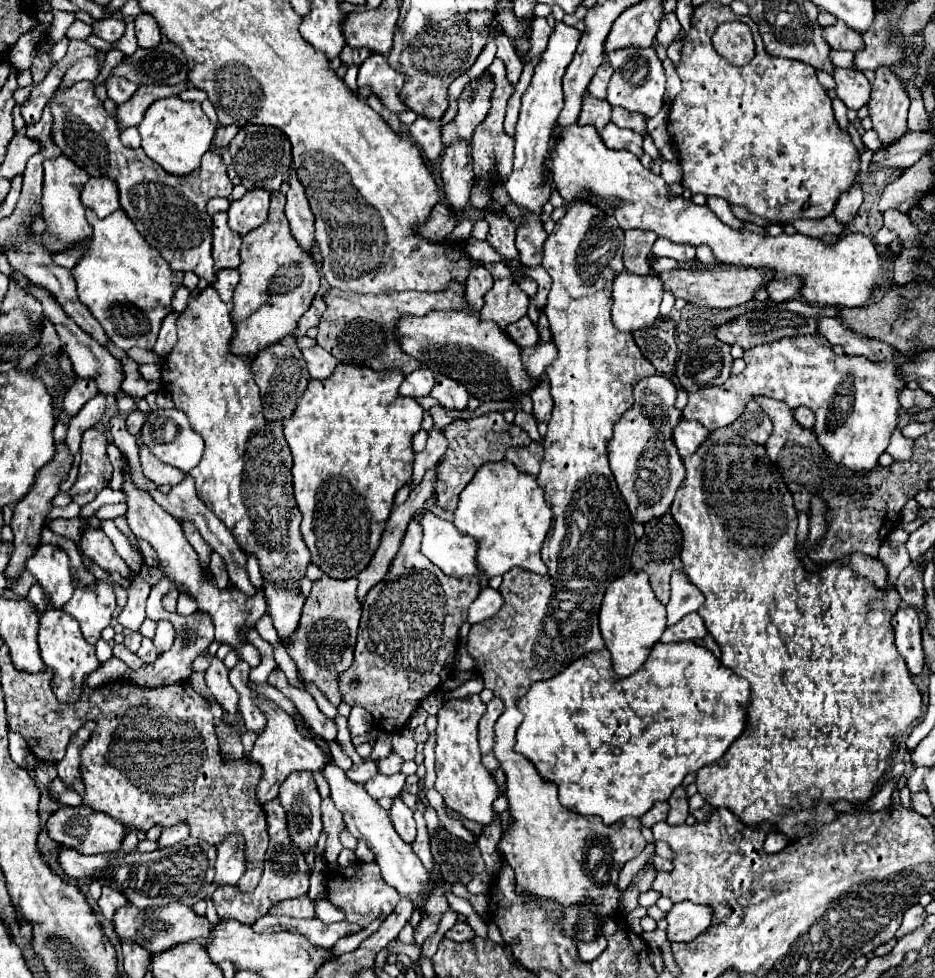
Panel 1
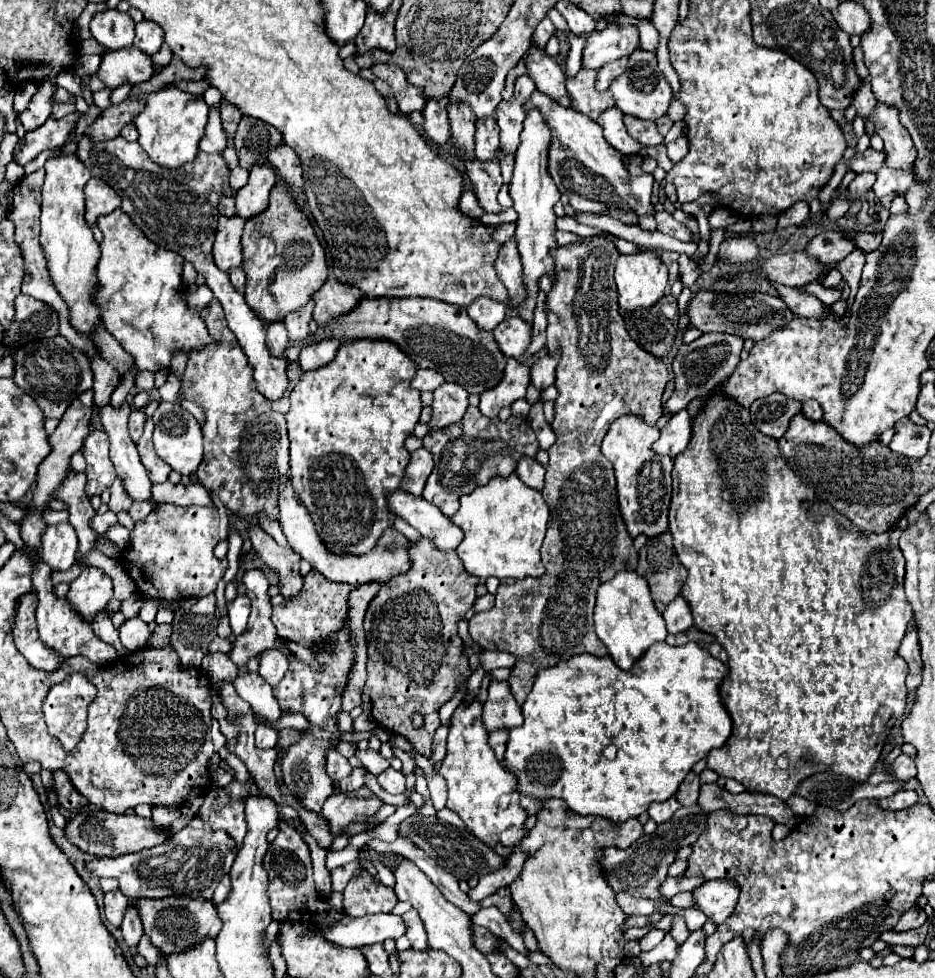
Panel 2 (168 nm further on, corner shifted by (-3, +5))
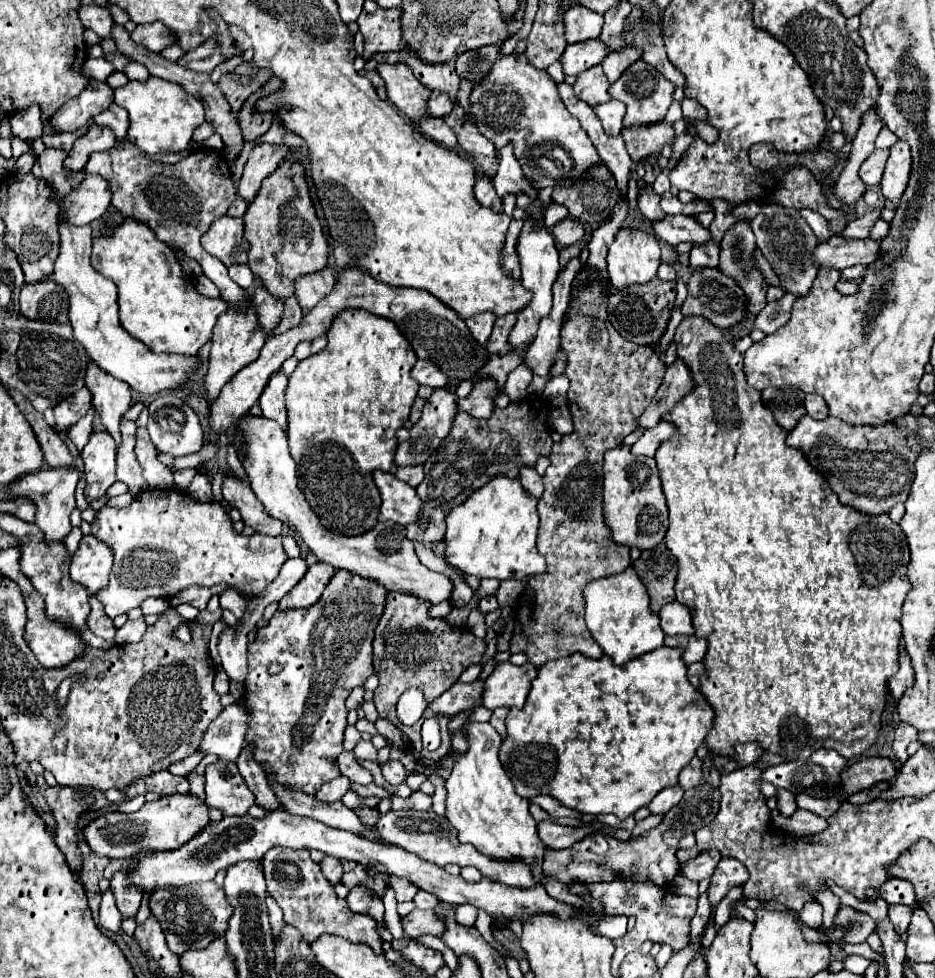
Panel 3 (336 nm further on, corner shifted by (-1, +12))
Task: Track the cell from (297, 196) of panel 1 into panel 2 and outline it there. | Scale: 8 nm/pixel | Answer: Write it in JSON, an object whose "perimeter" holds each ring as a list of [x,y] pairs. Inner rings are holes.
{"perimeter":[[[288,145],[276,147],[270,151],[268,155],[270,163],[276,165],[276,169],[280,171],[280,177],[294,189],[302,189],[302,165],[298,155],[294,153],[294,149],[290,149]]]}

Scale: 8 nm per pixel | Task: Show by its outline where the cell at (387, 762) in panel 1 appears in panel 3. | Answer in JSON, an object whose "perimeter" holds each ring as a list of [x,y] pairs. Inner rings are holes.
{"perimeter":[[[360,740],[360,742],[356,744],[356,748],[354,748],[354,754],[356,754],[356,758],[362,758],[362,760],[376,760],[378,750],[372,746],[372,742]]]}

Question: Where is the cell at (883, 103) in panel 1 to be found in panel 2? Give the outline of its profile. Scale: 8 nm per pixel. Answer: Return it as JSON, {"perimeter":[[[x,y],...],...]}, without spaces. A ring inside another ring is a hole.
{"perimeter":[[[876,103],[870,119],[874,123],[874,131],[884,141],[884,149],[888,153],[886,165],[910,171],[910,165],[916,161],[916,147],[906,127],[900,123],[900,111],[896,107],[886,107],[886,103]]]}

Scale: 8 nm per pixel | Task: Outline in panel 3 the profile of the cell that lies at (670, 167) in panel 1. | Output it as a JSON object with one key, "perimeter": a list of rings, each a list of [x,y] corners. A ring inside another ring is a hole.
{"perimeter":[[[610,100],[610,102],[604,102],[604,104],[596,104],[594,106],[594,112],[596,116],[600,118],[604,130],[610,134],[610,136],[618,136],[620,130],[622,130],[622,118],[624,118],[624,104],[618,102],[618,100]]]}

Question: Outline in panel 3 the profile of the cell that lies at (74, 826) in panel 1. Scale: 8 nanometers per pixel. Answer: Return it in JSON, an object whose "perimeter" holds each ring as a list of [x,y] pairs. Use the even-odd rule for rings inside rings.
{"perimeter":[[[172,794],[164,796],[156,802],[146,802],[138,812],[124,814],[124,812],[110,812],[94,822],[90,822],[84,830],[86,842],[92,848],[94,854],[106,856],[106,858],[120,858],[120,860],[132,860],[136,852],[160,852],[160,850],[172,850],[180,848],[180,844],[186,844],[204,828],[204,824],[222,820],[222,812],[212,812],[206,802],[192,794]]]}

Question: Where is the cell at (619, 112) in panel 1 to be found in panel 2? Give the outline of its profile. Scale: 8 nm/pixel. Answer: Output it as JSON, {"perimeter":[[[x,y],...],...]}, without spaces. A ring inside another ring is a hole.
{"perimeter":[[[624,115],[624,125],[628,133],[638,139],[642,145],[660,145],[662,137],[656,131],[654,121],[644,121],[644,119],[634,119],[632,115]]]}

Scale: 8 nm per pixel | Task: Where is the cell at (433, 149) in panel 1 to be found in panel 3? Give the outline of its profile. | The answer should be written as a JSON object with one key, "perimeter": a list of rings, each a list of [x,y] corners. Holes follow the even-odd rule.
{"perimeter":[[[434,90],[432,96],[430,96],[430,100],[428,100],[428,112],[430,112],[430,116],[442,118],[442,116],[450,114],[450,110],[452,110],[452,102],[448,100],[448,96],[444,96],[444,92]]]}

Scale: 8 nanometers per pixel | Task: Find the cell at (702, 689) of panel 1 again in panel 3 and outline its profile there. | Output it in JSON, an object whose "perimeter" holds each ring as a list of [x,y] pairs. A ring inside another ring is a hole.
{"perimeter":[[[662,646],[658,650],[652,650],[644,656],[638,656],[636,660],[630,660],[628,664],[614,664],[610,656],[602,656],[600,660],[588,658],[584,654],[572,654],[566,658],[558,658],[558,660],[548,660],[544,666],[538,668],[538,676],[532,680],[532,688],[530,694],[526,698],[526,704],[522,710],[512,708],[508,718],[506,718],[506,728],[508,728],[508,736],[500,746],[500,762],[504,766],[504,770],[508,770],[510,780],[514,782],[516,794],[524,796],[524,798],[532,798],[538,794],[546,794],[556,798],[562,806],[576,810],[576,812],[588,812],[588,814],[614,814],[620,820],[632,816],[638,808],[648,806],[650,800],[664,788],[668,786],[676,786],[678,784],[678,774],[680,770],[694,758],[696,748],[704,742],[706,734],[712,728],[712,720],[714,720],[714,712],[710,708],[710,704],[704,700],[702,692],[696,690],[688,678],[686,678],[686,664],[682,660],[682,652],[680,648],[668,648]]]}

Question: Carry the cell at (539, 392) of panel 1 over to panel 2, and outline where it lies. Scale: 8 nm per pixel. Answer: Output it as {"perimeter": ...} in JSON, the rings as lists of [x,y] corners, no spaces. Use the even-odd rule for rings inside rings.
{"perimeter":[[[546,355],[544,359],[538,359],[534,363],[530,375],[532,375],[532,385],[538,391],[542,391],[542,389],[546,389],[546,387],[550,387],[554,383],[554,369],[556,369],[556,365],[558,365],[558,355],[554,355],[554,357]]]}

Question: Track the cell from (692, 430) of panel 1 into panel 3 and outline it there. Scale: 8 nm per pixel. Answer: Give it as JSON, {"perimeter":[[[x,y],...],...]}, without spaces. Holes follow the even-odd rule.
{"perimeter":[[[660,422],[658,426],[646,430],[646,432],[638,438],[638,442],[632,446],[632,454],[634,454],[634,456],[650,456],[650,458],[652,458],[652,456],[656,454],[658,446],[660,446],[664,440],[668,440],[674,432],[676,432],[676,428],[674,428],[672,424]]]}

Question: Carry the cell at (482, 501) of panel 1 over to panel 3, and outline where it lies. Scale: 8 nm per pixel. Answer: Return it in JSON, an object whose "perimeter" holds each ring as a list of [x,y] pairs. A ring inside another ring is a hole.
{"perimeter":[[[498,476],[476,490],[464,504],[446,516],[446,552],[444,558],[462,574],[476,578],[524,578],[546,572],[546,560],[536,550],[538,500],[530,498],[518,480]]]}

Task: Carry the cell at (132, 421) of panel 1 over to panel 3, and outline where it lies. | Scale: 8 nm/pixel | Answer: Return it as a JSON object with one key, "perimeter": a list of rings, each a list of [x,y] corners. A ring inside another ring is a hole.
{"perimeter":[[[122,422],[120,424],[120,432],[122,432],[122,444],[118,448],[118,470],[116,470],[116,478],[126,482],[130,488],[130,494],[140,494],[144,490],[148,490],[144,478],[142,478],[142,468],[134,456],[134,436],[136,436],[136,424],[134,422]]]}

